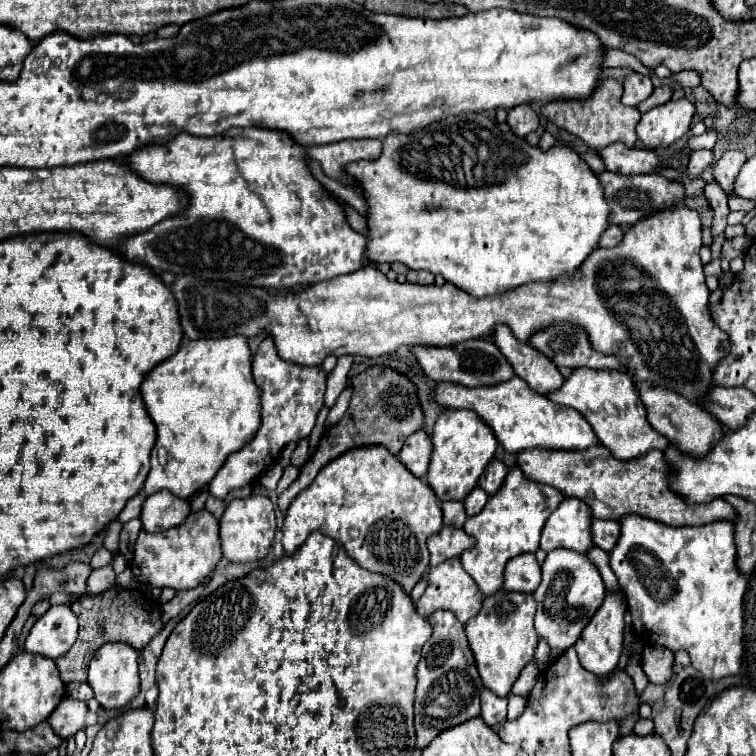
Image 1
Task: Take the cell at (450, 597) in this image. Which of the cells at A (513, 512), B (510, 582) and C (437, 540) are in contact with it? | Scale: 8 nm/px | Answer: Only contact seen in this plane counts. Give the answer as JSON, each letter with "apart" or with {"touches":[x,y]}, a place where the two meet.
{"A":{"touches":[471,577]},"B":"apart","C":{"touches":[445,560]}}

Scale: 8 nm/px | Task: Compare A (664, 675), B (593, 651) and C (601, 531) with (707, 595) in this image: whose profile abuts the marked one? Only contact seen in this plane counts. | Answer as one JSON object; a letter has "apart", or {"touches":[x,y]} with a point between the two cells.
{"A":{"touches":[661,646]},"B":{"touches":[625,597]},"C":{"touches":[618,540]}}

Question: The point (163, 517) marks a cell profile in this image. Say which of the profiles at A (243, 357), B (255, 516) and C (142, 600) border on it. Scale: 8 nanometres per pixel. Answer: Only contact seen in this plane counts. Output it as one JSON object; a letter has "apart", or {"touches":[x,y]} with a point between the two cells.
{"A":{"touches":[169,492]},"B":"apart","C":"apart"}

